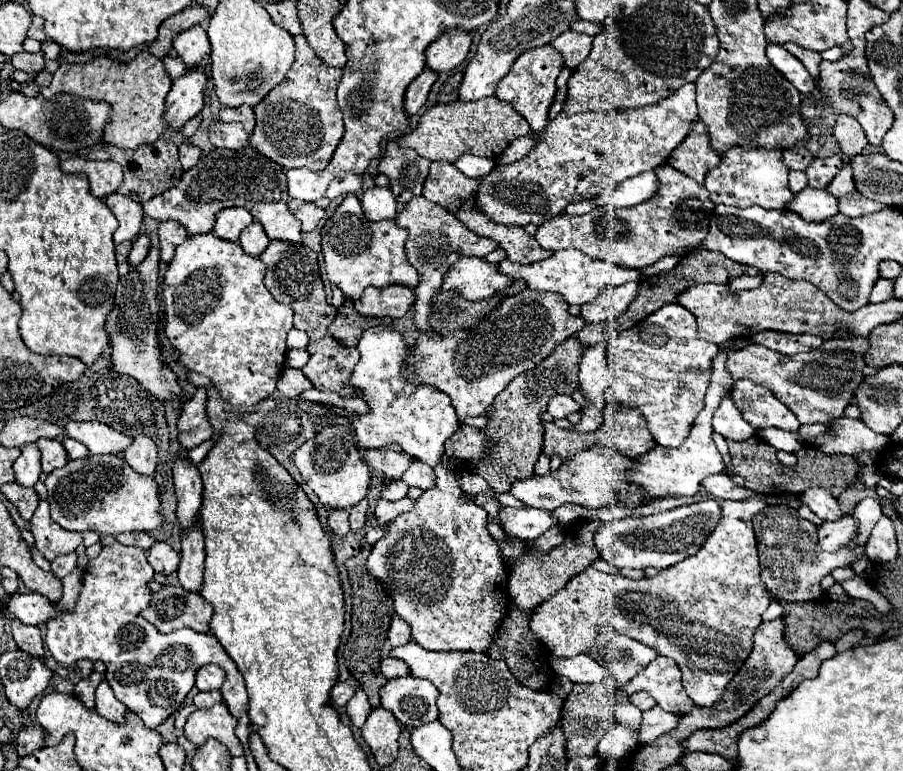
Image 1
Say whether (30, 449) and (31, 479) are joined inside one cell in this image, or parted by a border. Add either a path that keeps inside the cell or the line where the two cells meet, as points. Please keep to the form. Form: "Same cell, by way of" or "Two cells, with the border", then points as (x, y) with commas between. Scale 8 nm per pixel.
Same cell, by way of (32, 464)

